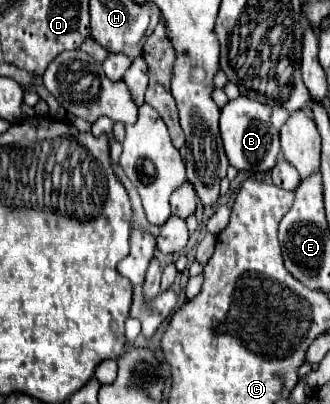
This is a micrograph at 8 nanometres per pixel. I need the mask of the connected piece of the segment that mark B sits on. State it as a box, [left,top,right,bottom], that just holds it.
[220,96,280,172]

